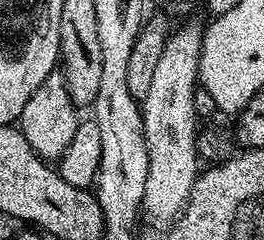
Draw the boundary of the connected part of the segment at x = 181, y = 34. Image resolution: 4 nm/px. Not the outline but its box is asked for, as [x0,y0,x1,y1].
[140,22,204,224]

